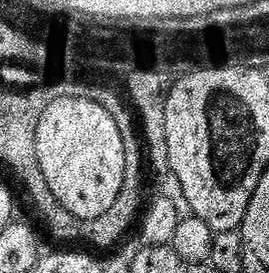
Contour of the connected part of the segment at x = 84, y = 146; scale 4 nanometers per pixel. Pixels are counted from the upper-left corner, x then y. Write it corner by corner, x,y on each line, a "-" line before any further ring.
71,94
54,101
48,106
38,125
36,148
38,165
42,165
42,173
46,177
46,185
50,185
50,193
58,197
58,201
73,214
74,218
94,221
95,218
110,213
110,209
123,192
126,148
117,122
106,109
102,109
101,105
92,100
73,97

